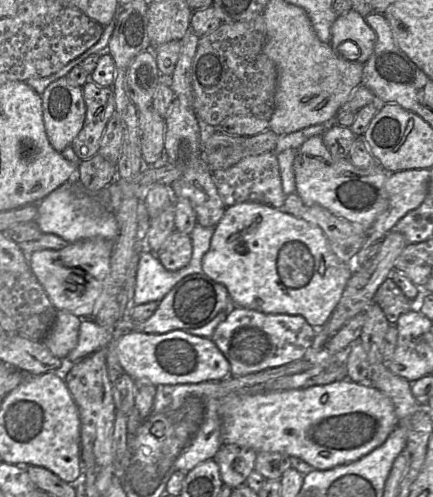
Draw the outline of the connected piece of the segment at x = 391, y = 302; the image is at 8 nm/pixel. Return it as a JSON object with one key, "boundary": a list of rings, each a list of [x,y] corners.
{"boundary":[[[390,278],[378,287],[373,302],[381,307],[390,324],[395,324],[400,315],[413,309],[417,303],[408,299]]]}

